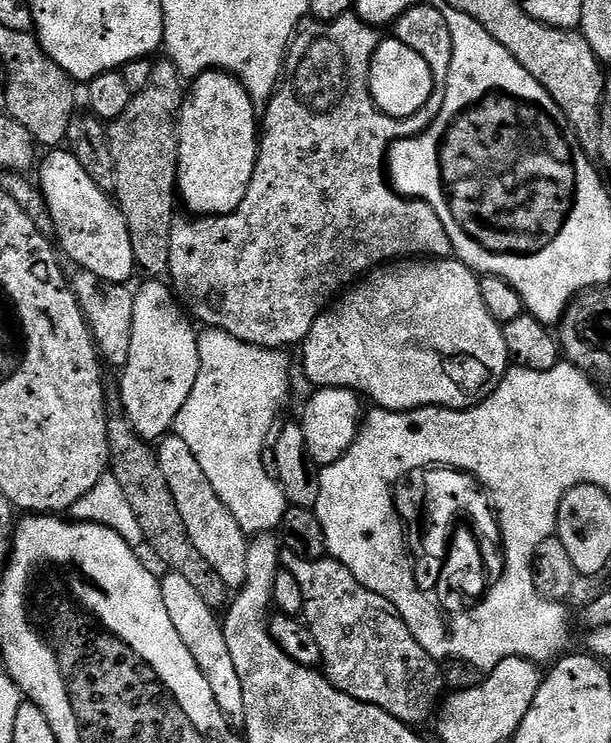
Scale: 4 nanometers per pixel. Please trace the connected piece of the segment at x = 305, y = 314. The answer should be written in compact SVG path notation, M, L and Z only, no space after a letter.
M422 2L416 8L407 8L401 16L395 17L394 23L396 23L394 36L399 40L407 41L410 47L422 55L433 72L431 106L418 110L412 117L407 117L404 120L388 117L380 112L378 106L375 105L374 98L371 97L370 90L371 58L382 39L381 33L376 33L377 29L373 25L365 24L355 14L340 16L337 20L305 23L293 36L292 43L288 45L282 79L276 91L273 92L272 99L267 101L268 133L265 136L263 133L256 158L256 169L250 182L250 190L246 190L246 198L242 202L242 206L238 206L238 210L231 216L206 216L187 218L188 220L180 218L173 223L167 275L172 276L170 284L181 305L197 321L200 319L201 325L222 330L250 346L292 350L295 344L296 347L303 345L305 338L310 334L310 326L314 326L314 322L324 313L325 308L333 303L334 298L339 297L349 285L359 281L365 274L371 273L389 262L399 262L405 258L448 258L453 255L450 234L446 234L446 226L442 226L438 214L434 214L434 210L424 200L410 200L399 196L386 175L386 157L392 143L396 140L409 140L410 137L418 136L426 131L434 122L437 110L440 109L446 98L446 81L452 57L450 30L446 26L446 18L442 13L434 6L426 6Z

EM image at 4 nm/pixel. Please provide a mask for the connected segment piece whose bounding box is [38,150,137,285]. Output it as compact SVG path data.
M52 150L47 155L38 164L38 187L48 203L59 251L63 255L65 252L76 263L77 269L93 272L98 274L98 278L115 284L127 285L137 267L134 246L130 246L130 230L126 226L126 218L120 213L120 205L98 188L94 178L82 170L72 152Z

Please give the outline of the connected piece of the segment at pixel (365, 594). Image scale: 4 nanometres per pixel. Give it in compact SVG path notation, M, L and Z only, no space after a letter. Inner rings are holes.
M284 550L280 554L280 562L283 571L294 574L298 586L302 586L302 619L318 642L322 672L328 681L342 694L361 700L363 704L378 706L403 724L420 726L416 724L424 724L428 719L431 721L437 715L446 692L444 670L439 663L436 665L437 657L433 653L418 646L418 638L410 634L396 608L386 602L386 598L374 594L374 590L366 590L366 586L362 586L362 582L358 582L358 578L354 578L354 574L350 574L350 570L337 560L303 560L298 558L298 554Z

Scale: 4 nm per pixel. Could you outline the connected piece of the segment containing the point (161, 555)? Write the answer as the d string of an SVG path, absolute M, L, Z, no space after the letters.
M122 414L113 415L108 421L108 462L111 476L118 478L130 506L134 506L134 518L138 518L138 526L142 526L145 545L149 549L152 547L153 554L165 564L163 567L182 574L208 604L227 605L230 589L218 578L218 570L194 550L194 542L190 542L186 526L182 526L182 514L178 514L178 506L174 506L174 494L170 494L170 486L166 486L153 445L143 440Z

